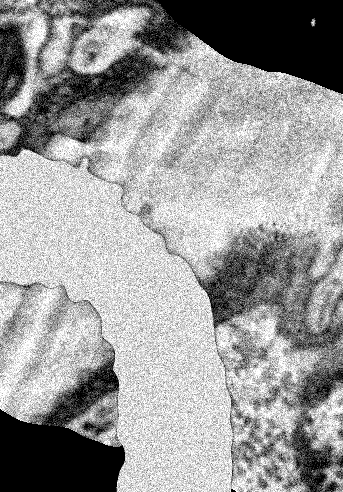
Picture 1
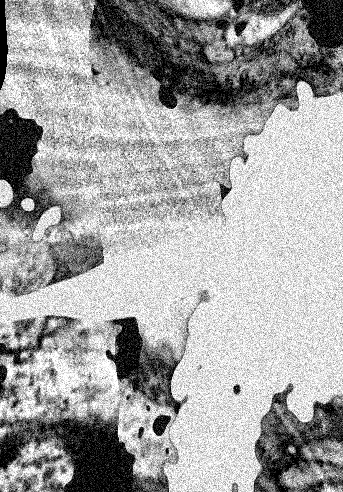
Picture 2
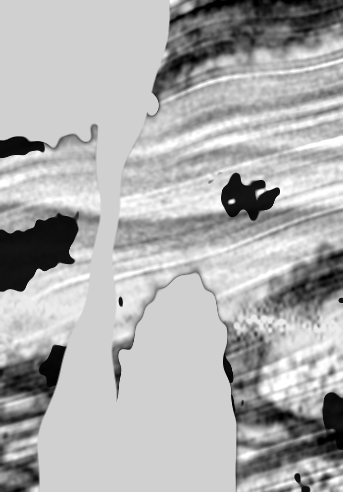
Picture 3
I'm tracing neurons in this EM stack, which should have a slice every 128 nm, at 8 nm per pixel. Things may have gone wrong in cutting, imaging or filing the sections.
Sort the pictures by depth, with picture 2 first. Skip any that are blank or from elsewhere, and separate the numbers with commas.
2, 1, 3

